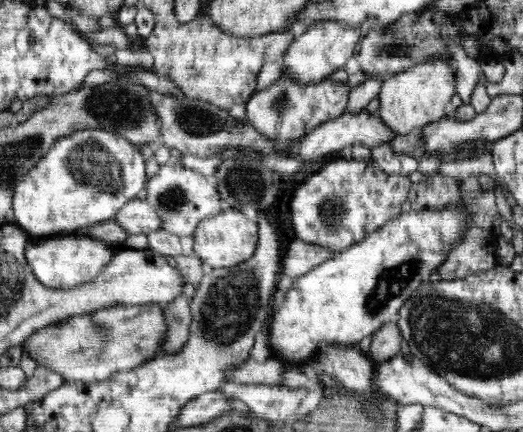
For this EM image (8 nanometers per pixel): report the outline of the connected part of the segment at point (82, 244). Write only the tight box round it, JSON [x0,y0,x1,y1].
[24,234,114,290]

